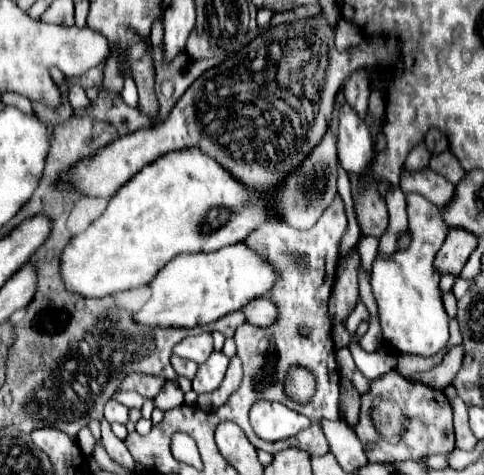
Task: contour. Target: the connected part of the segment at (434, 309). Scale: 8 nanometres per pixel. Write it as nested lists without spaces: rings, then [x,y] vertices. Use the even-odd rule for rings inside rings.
[[[406,195],[408,229],[412,241],[406,249],[398,249],[390,257],[376,255],[372,263],[372,293],[378,303],[384,337],[398,353],[430,357],[442,351],[448,343],[448,315],[438,291],[440,277],[434,277],[434,257],[442,247],[450,227],[442,221],[442,213],[422,195]]]

